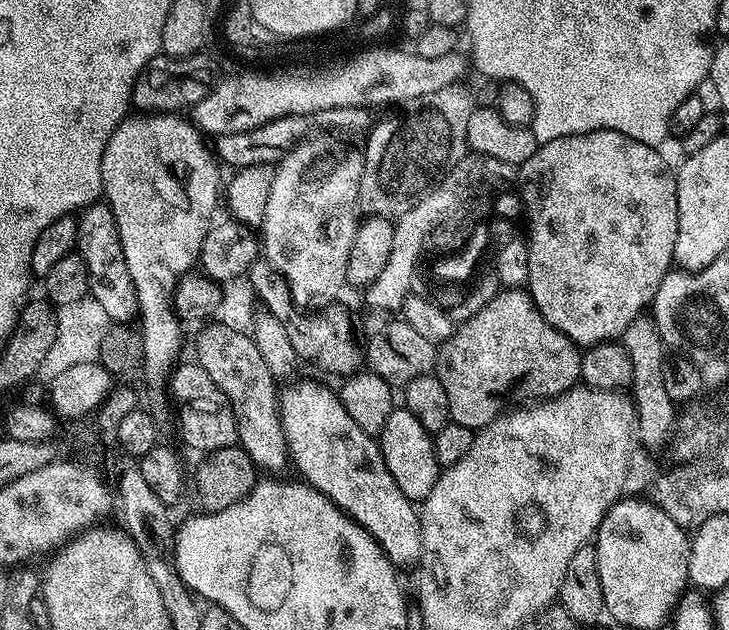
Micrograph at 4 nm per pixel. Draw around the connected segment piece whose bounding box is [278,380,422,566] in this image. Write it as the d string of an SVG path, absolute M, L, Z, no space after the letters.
M296 380L285 388L283 385L278 392L278 409L291 467L296 467L301 472L299 475L303 483L326 494L330 502L334 502L349 517L359 522L372 535L374 542L378 542L382 551L392 559L393 564L415 565L422 550L420 518L417 509L412 509L415 508L413 501L404 497L402 490L398 490L398 482L394 482L390 470L386 470L377 437L363 432L354 423L354 418L346 414L346 406L342 406L339 395L316 380Z

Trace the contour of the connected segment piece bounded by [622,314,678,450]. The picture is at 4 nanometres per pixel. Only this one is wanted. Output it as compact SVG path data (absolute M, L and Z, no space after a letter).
M641 314L634 318L624 331L622 343L626 354L630 354L630 366L634 366L632 375L632 386L630 399L633 404L640 407L641 429L643 431L642 441L650 450L660 448L661 436L667 432L668 427L674 422L678 408L673 403L663 381L663 368L666 363L666 345L660 339L656 324L651 315Z

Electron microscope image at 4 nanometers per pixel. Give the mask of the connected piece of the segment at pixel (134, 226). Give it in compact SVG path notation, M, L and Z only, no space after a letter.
M171 112L129 115L117 126L114 134L110 134L102 154L102 196L114 214L114 222L118 222L122 254L126 254L126 266L134 281L134 290L138 290L138 331L144 351L144 392L148 395L147 407L156 414L161 414L167 408L169 411L170 396L166 389L172 379L172 370L181 359L180 343L184 340L184 332L180 329L182 321L176 314L176 287L199 261L202 242L213 219L212 211L216 208L216 191L222 188L221 169L213 149L204 145L205 137L195 123L184 118Z

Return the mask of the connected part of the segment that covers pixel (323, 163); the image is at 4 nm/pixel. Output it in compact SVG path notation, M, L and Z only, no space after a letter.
M297 143L281 160L275 165L274 186L270 186L270 198L266 202L266 218L260 223L259 231L262 233L262 256L268 263L274 266L286 278L286 282L292 291L292 298L301 306L308 306L311 300L320 300L323 296L332 296L340 287L345 287L348 275L346 274L346 262L350 258L350 246L354 242L354 234L358 223L358 201L360 199L360 183L362 182L362 170L364 169L364 158L359 151L344 152L341 156L323 156L316 152L312 144Z

